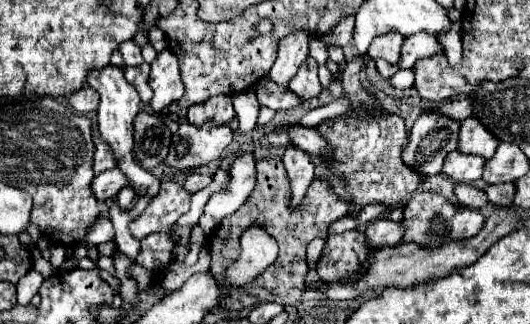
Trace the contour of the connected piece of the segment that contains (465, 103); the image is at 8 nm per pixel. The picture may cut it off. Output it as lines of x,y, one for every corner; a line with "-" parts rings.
469,97
453,99
453,101
449,101
449,103
441,103
441,105
437,105
435,109
441,111
443,115
449,115
451,119
465,121
467,117
473,115
473,99
469,99

